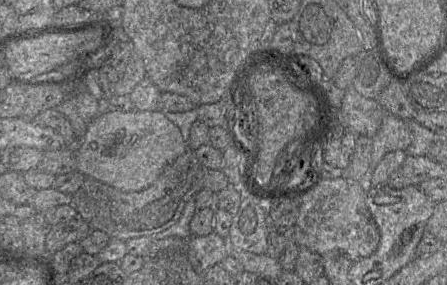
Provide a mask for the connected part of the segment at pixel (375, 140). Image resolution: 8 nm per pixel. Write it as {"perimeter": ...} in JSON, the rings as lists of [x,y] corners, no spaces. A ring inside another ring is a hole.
{"perimeter":[[[386,113],[376,135],[372,138],[370,174],[387,153],[395,150],[405,151],[411,142],[406,122]]]}

